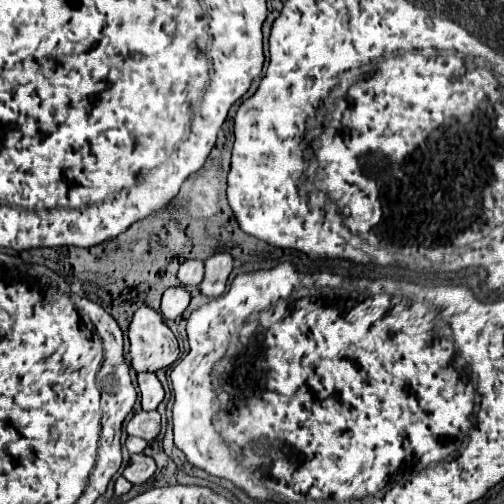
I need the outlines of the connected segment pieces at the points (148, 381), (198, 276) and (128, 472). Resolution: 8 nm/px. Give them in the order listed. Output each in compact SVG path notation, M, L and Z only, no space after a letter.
M152 372L138 374L138 388L142 398L142 410L156 410L158 404L164 400L164 388Z
M186 260L178 270L180 286L198 286L204 278L204 262L202 260Z
M132 454L130 456L130 464L124 468L124 476L128 478L128 482L132 484L144 484L156 470L156 464L150 456L146 454Z

